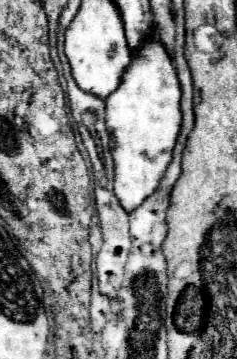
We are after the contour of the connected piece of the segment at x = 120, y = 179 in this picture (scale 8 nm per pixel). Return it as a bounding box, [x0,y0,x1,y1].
[106,36,180,214]

